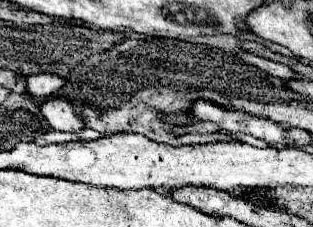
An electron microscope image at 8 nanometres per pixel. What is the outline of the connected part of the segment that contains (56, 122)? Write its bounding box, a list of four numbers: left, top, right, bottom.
[40,97,86,133]

